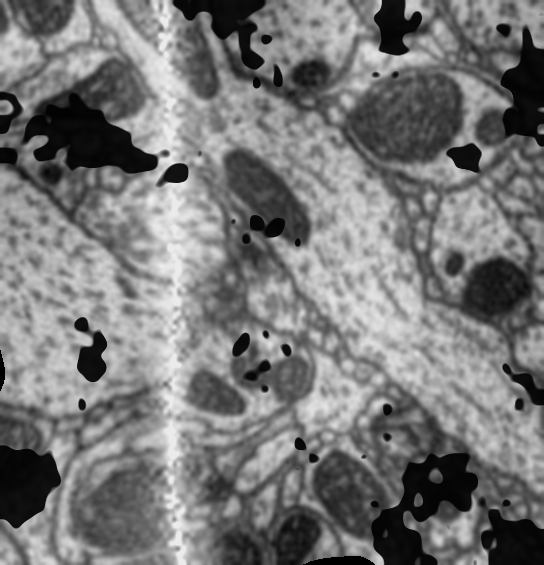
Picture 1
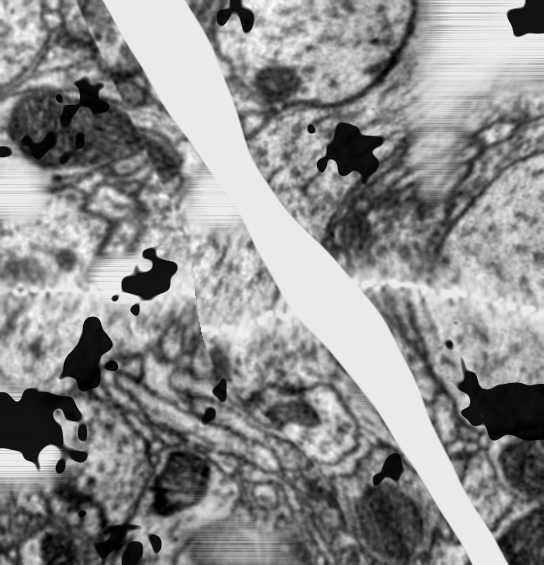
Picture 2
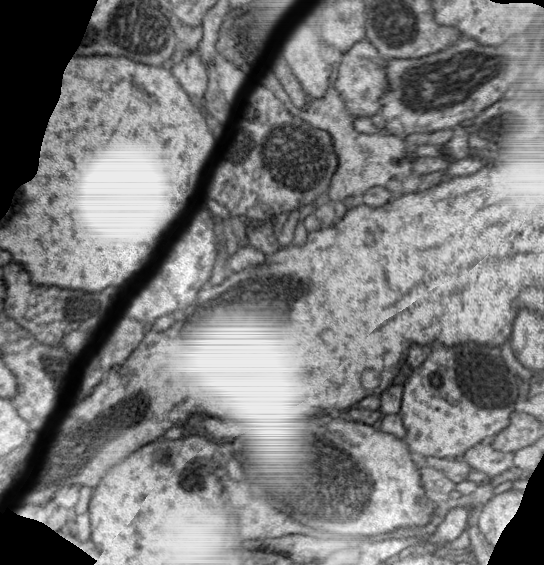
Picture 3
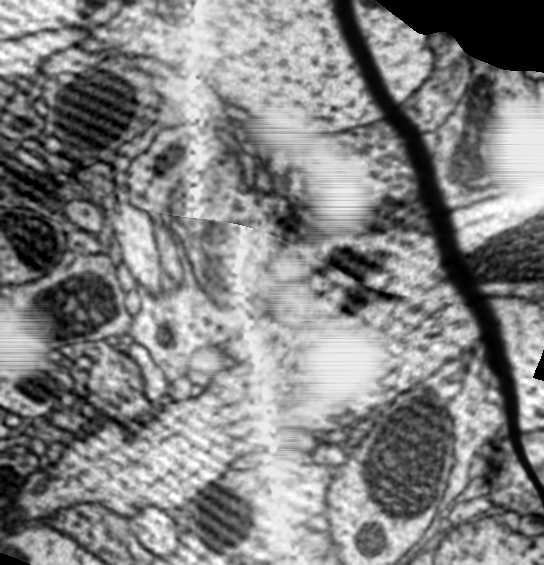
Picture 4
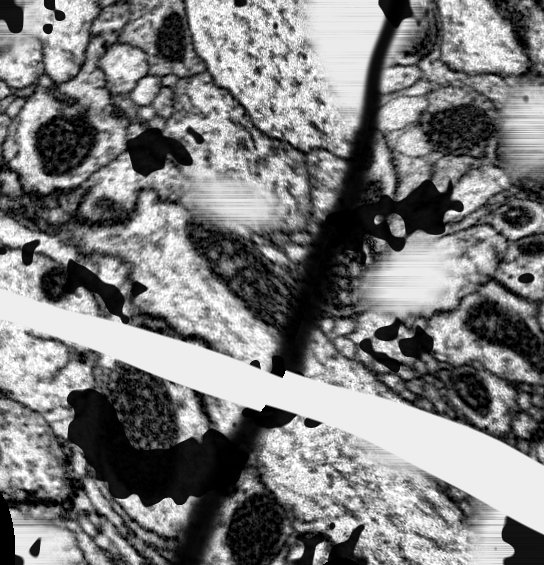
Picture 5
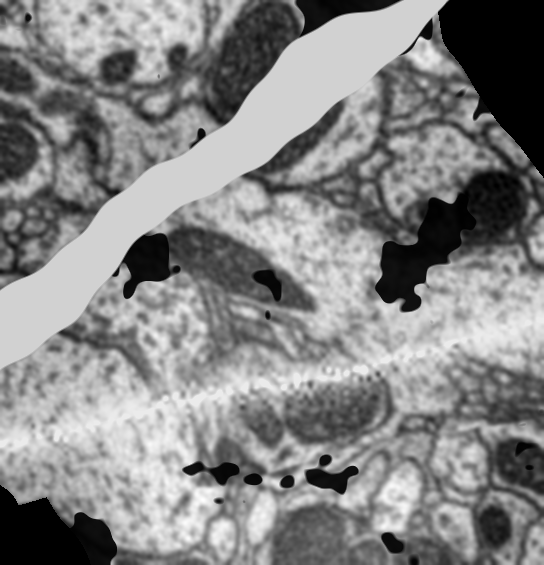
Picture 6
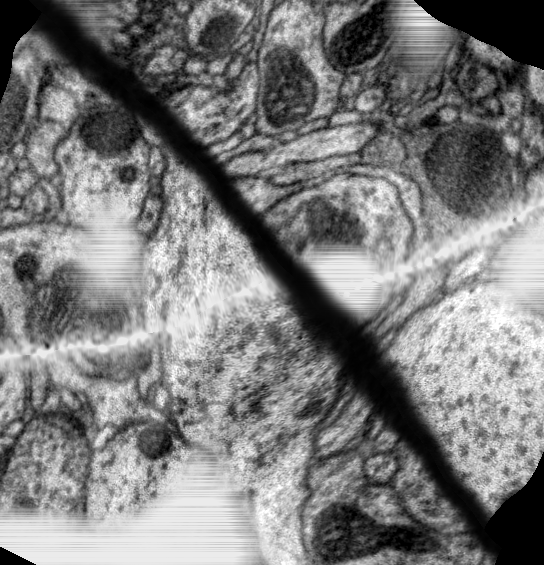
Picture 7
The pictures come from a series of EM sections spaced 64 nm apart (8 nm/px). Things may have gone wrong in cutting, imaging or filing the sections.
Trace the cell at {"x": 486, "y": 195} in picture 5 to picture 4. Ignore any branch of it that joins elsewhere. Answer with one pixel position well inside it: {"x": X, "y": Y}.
{"x": 132, "y": 229}

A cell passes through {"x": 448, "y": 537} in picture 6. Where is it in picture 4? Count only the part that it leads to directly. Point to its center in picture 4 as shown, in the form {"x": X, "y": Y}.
{"x": 84, "y": 215}

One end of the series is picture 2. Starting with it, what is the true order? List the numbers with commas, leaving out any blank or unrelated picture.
2, 7, 4, 1, 3, 6, 5

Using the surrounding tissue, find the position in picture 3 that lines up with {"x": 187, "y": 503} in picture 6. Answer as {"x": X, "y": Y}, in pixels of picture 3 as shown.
{"x": 159, "y": 107}

